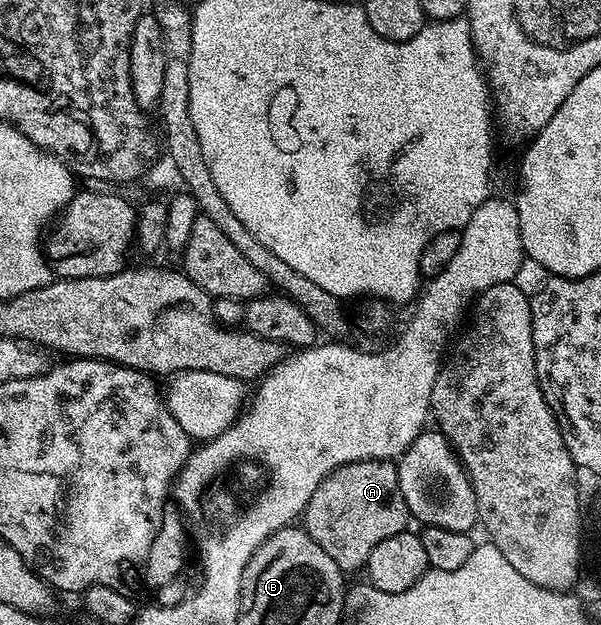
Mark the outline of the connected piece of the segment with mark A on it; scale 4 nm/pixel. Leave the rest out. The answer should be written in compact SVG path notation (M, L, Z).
M362 460L330 472L325 482L317 486L313 498L309 498L301 524L313 538L313 542L317 542L317 546L321 546L321 550L325 550L325 554L329 554L333 562L337 562L343 573L351 574L358 568L359 571L366 569L369 554L373 554L373 546L377 546L377 542L385 542L385 538L393 538L393 534L406 532L409 528L409 513L401 494L398 467L390 460Z

